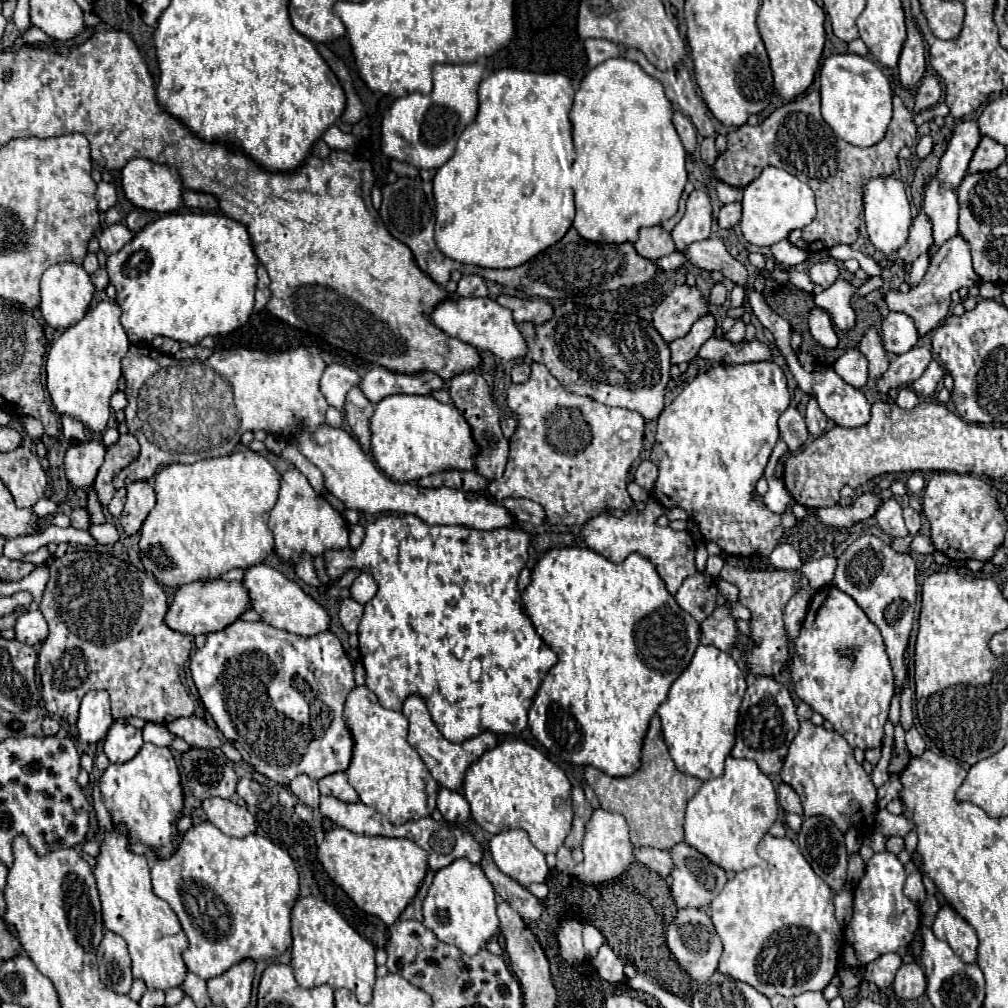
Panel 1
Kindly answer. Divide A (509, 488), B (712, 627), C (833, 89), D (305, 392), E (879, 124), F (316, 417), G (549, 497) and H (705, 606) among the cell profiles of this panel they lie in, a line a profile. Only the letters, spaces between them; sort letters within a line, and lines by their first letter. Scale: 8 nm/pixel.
A G
B
C E
D F
H

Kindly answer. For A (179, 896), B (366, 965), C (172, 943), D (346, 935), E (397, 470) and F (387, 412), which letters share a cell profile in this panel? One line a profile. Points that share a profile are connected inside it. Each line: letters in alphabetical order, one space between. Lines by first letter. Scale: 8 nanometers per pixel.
A
B D
C
E F

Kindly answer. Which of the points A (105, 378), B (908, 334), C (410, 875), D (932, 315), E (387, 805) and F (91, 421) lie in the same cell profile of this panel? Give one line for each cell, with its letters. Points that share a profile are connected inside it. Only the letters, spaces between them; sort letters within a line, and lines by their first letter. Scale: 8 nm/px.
A F
B
C
D
E

